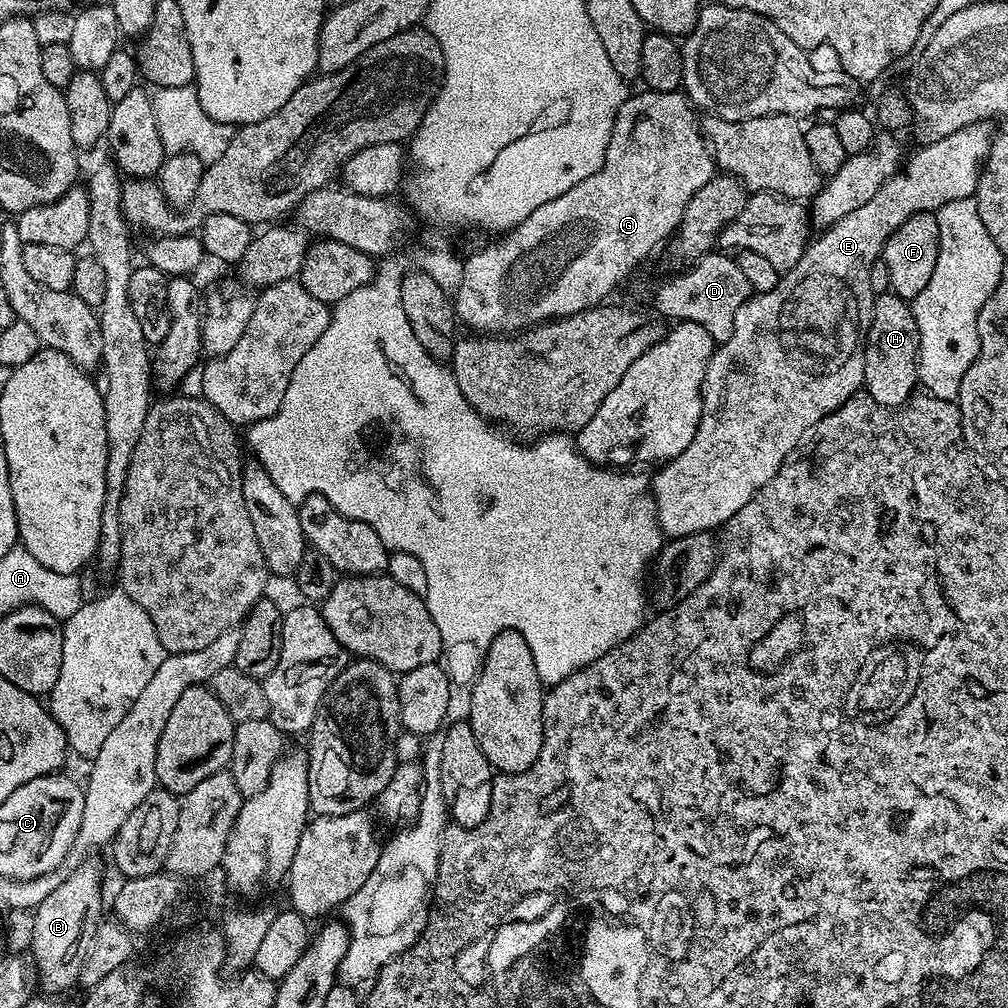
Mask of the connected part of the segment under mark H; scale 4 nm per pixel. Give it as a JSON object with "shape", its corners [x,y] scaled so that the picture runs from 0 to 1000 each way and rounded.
{"shape":[[[884,288],[870,293],[865,299],[863,327],[857,340],[856,388],[880,405],[894,405],[905,396],[911,385],[911,359],[913,336],[911,319],[905,311],[904,301],[888,294]]]}

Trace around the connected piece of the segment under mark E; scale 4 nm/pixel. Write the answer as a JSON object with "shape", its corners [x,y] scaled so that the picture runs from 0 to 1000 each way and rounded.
{"shape":[[[963,123],[954,129],[948,129],[946,133],[938,133],[938,137],[930,139],[922,138],[918,147],[913,147],[905,156],[900,156],[899,166],[888,171],[883,178],[863,196],[863,200],[851,204],[851,208],[846,208],[844,212],[839,212],[839,216],[831,216],[831,220],[824,222],[818,227],[813,235],[807,237],[803,241],[798,254],[790,263],[794,270],[802,274],[802,270],[817,270],[817,274],[841,274],[845,282],[853,282],[864,291],[863,268],[869,258],[874,257],[877,249],[877,241],[899,220],[899,216],[907,216],[907,212],[916,210],[929,211],[938,200],[950,200],[951,198],[962,198],[967,195],[968,182],[972,180],[972,170],[976,168],[976,158],[980,155],[980,150],[984,148],[984,135],[980,131],[981,124]]]}

